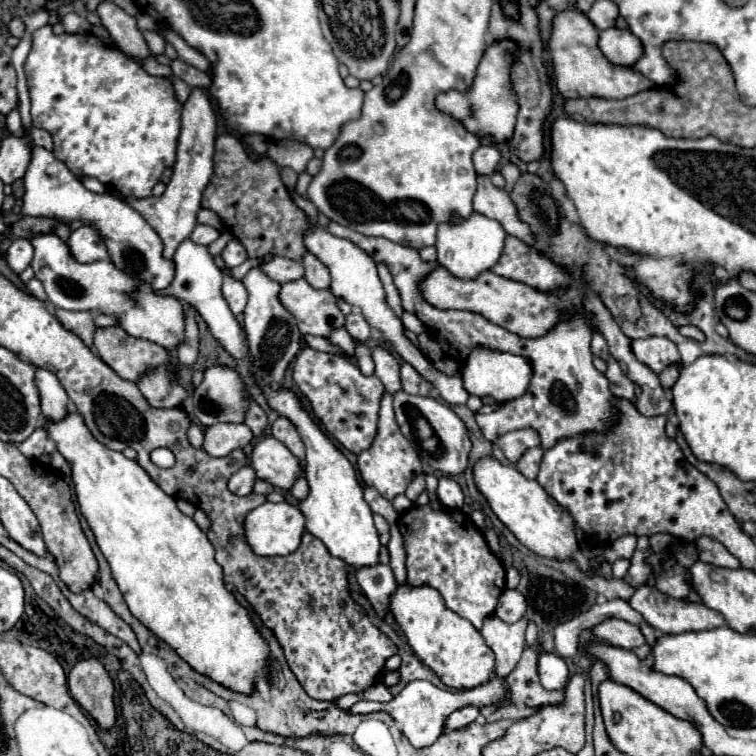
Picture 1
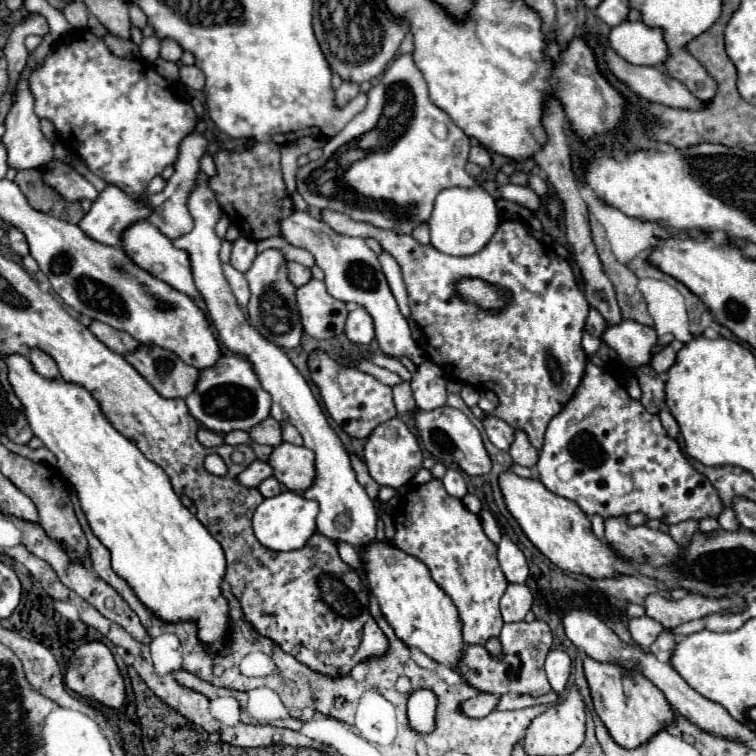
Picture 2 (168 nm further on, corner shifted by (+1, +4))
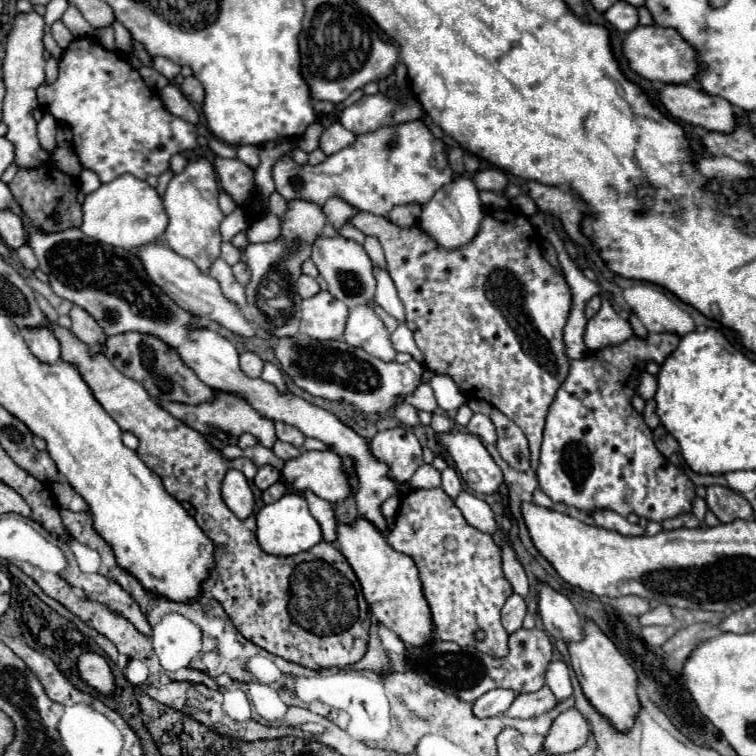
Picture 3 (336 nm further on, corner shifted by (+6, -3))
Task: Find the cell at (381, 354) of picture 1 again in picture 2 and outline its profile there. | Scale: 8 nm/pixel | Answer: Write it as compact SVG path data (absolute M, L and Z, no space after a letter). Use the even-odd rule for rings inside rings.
M400 383L400 385L392 387L392 391L394 391L394 405L396 405L398 413L416 411L416 403L414 403L414 397L412 397L410 383Z

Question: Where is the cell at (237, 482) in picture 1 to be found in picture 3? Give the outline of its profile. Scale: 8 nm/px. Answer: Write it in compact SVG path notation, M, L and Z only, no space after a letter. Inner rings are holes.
M261 466L261 468L257 470L253 482L255 482L255 486L257 486L259 490L267 490L271 484L279 482L279 478L281 478L281 474L279 474L277 468L273 468L273 466Z

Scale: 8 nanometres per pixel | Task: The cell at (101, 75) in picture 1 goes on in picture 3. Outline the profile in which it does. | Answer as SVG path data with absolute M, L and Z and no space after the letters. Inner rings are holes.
M77 38L65 48L59 60L57 80L53 84L41 84L37 90L37 100L57 122L69 126L73 132L73 146L83 168L93 170L101 182L111 182L127 172L139 180L147 180L147 176L161 176L169 170L169 160L173 154L199 148L195 126L167 112L157 92L145 84L141 74L125 58L117 52L105 50L93 38Z

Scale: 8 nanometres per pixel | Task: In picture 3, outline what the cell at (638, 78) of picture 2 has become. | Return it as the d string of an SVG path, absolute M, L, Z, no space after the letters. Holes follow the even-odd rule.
M665 84L657 90L657 98L675 120L713 132L731 132L735 128L733 106L719 96L703 94L693 84Z

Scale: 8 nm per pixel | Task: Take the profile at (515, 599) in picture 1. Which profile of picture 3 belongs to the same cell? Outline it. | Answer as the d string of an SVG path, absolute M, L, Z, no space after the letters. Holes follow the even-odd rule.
M511 594L501 610L501 622L505 626L505 630L511 634L515 630L521 628L523 624L523 618L527 614L527 606L525 606L525 600L519 596L519 594Z

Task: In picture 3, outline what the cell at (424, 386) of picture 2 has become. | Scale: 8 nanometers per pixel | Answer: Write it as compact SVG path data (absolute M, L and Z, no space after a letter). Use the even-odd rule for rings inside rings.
M433 414L433 416L431 416L431 428L433 428L435 432L449 432L449 430L453 430L453 422L451 422L447 416Z

